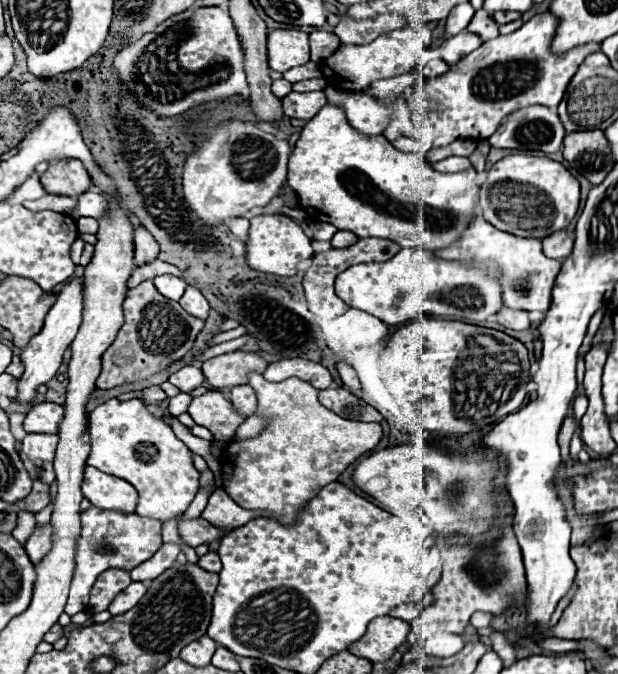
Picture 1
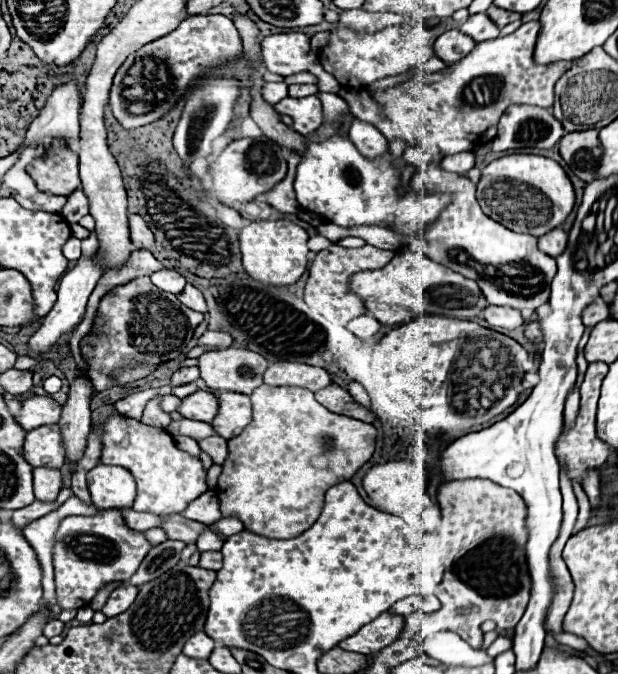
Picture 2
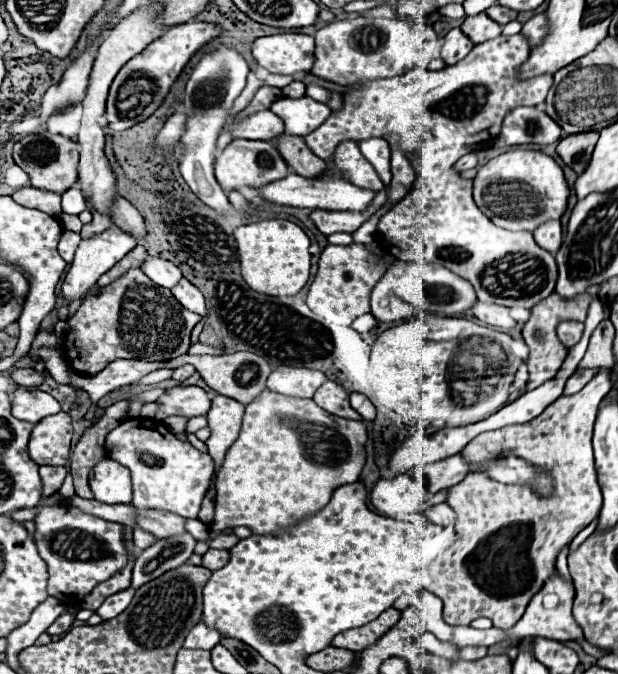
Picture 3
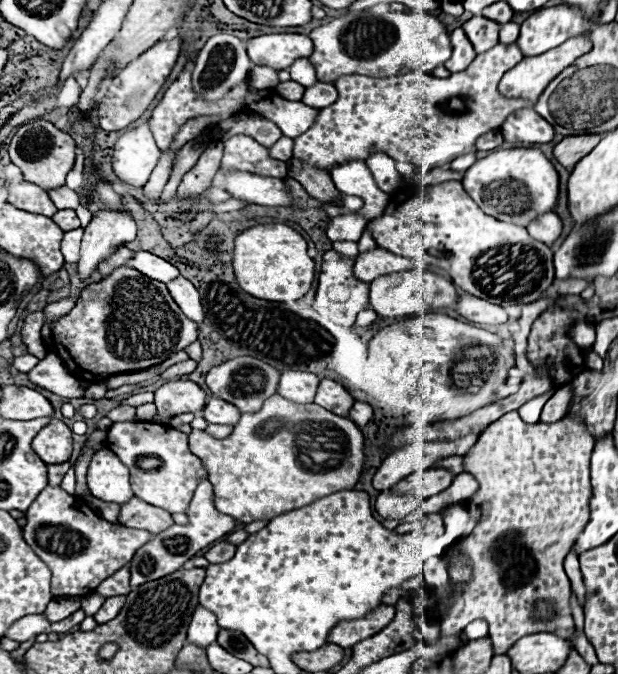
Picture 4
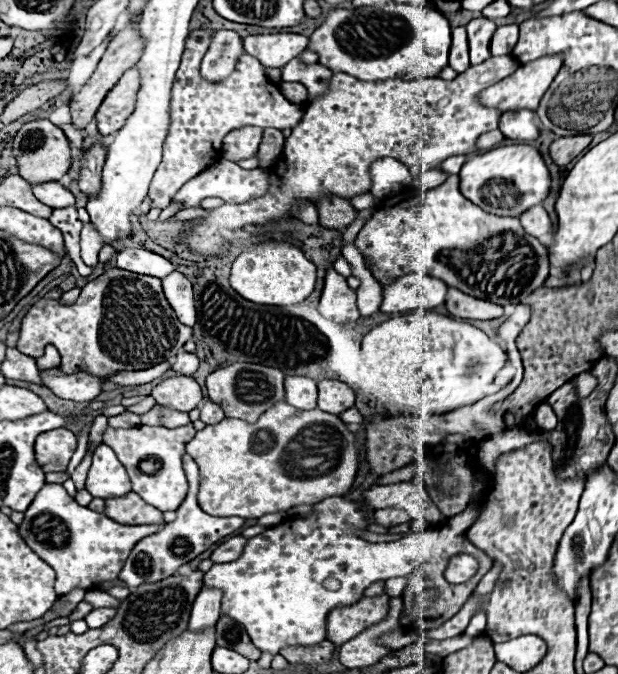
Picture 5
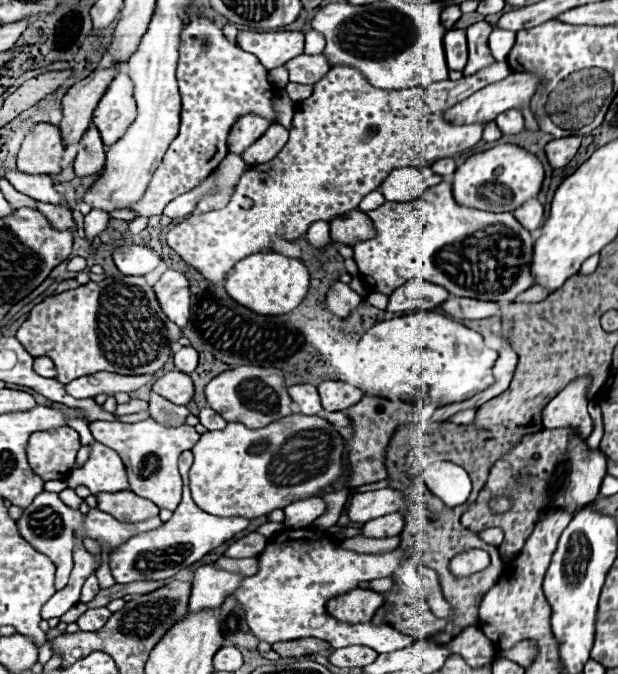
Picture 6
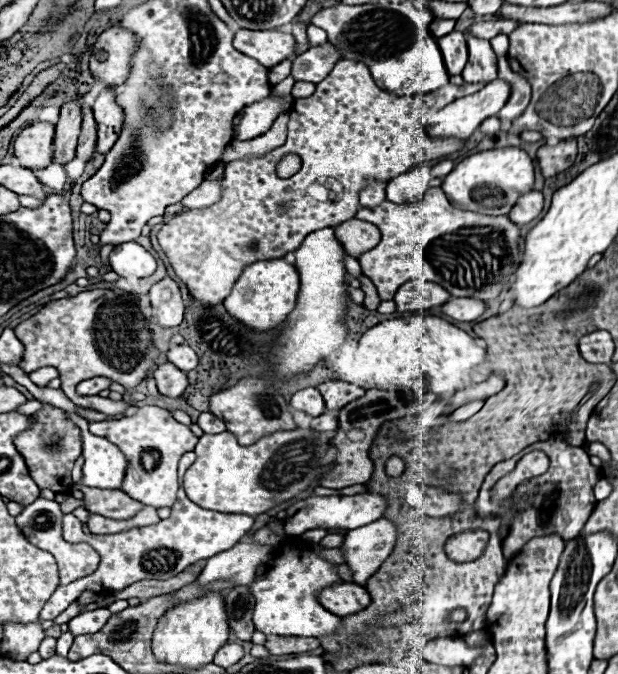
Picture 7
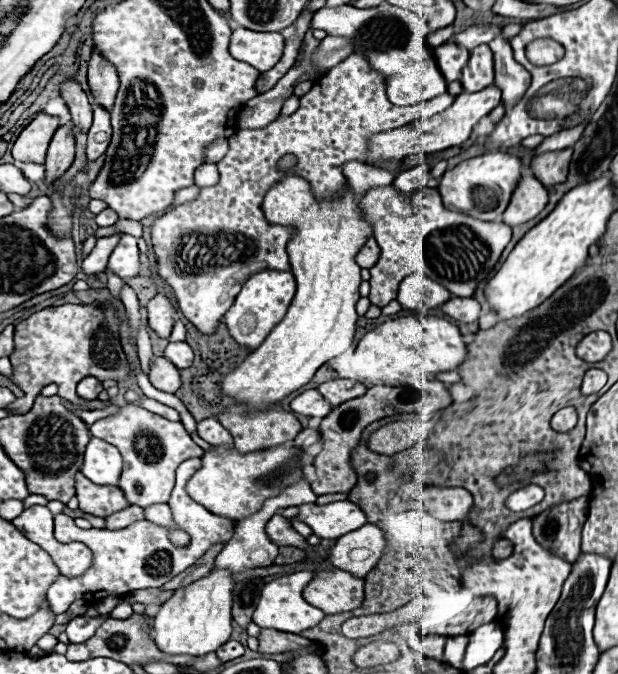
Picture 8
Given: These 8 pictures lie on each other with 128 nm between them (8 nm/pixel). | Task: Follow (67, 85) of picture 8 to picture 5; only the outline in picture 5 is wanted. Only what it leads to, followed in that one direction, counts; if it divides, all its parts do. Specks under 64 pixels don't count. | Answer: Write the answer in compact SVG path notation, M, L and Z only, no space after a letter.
M94 144L92 148L88 148L80 160L80 190L86 196L98 194L100 190L100 178L102 178L102 166L106 160L106 148L100 144Z

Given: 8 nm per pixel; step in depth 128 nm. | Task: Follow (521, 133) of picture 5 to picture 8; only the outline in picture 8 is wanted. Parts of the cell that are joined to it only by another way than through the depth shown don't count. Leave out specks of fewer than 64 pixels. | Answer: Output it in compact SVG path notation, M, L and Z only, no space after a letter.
M502 30L490 42L490 50L494 54L494 68L496 68L494 86L502 90L502 102L506 104L506 108L512 108L526 92L530 84L530 74L514 60L510 40L504 38Z

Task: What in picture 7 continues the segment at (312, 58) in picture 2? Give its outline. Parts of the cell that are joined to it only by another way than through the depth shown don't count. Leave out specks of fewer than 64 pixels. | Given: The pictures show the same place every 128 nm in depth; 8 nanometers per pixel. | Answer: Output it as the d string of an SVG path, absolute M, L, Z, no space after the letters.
M238 30L234 36L238 52L272 68L294 54L294 38L280 30Z

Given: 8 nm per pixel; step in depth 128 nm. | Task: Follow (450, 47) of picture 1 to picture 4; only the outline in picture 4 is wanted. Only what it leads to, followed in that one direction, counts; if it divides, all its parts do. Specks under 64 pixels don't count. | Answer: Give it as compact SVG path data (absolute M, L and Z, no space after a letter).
M456 28L452 34L450 34L450 40L452 40L452 56L450 60L444 64L450 72L462 72L470 66L470 62L474 60L474 48L472 44L468 42L466 34L462 32L462 28Z

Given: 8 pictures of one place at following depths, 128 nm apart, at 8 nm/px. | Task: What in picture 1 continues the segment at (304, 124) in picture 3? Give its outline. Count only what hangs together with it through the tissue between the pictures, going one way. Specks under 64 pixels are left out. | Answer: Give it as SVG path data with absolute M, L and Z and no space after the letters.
M290 92L282 98L282 110L290 118L312 120L326 102L324 92Z

